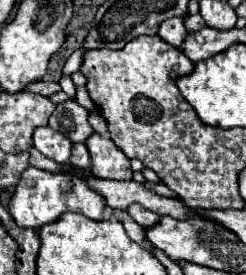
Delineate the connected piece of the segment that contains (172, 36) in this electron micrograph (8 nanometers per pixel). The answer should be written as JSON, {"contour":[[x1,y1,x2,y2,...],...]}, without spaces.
{"contour":[[165,19,165,23,161,23,159,27,159,37,171,43,173,47,181,47,185,35,187,31,183,27,183,19]]}

